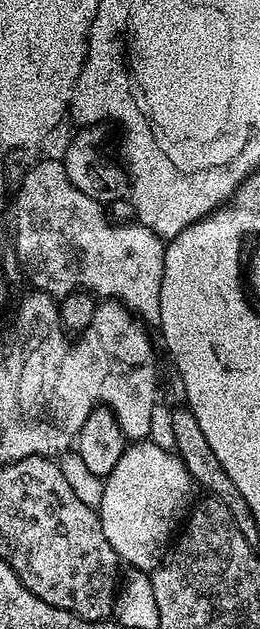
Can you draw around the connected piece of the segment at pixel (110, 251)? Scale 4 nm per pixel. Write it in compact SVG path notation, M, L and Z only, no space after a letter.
M47 157L36 166L38 171L38 251L62 251L62 287L87 291L90 287L150 287L150 271L158 271L165 242L150 227L128 223L111 227L103 209L91 194L74 188L63 162Z

